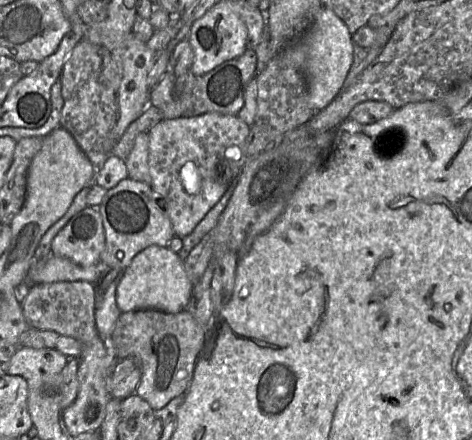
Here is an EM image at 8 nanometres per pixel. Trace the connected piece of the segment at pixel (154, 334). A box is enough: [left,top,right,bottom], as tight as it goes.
[110,309,205,410]

